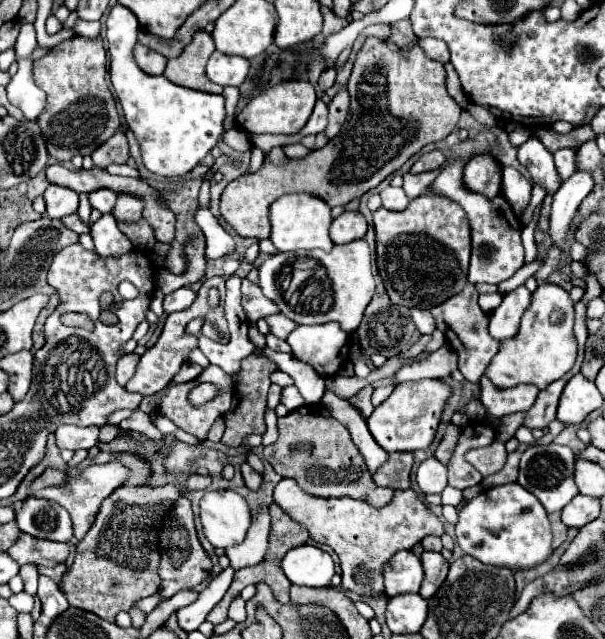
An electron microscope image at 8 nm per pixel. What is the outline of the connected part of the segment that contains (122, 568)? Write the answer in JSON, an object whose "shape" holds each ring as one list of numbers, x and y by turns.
{"shape":[[173,483,165,487,121,487,113,491,101,503,87,535,79,541,75,561,61,581,67,601,77,609,91,611,113,623,119,611,129,611,139,599,157,593,161,585,161,577,157,575,161,561,159,531,165,515,173,511,173,503,179,497,181,489]]}

